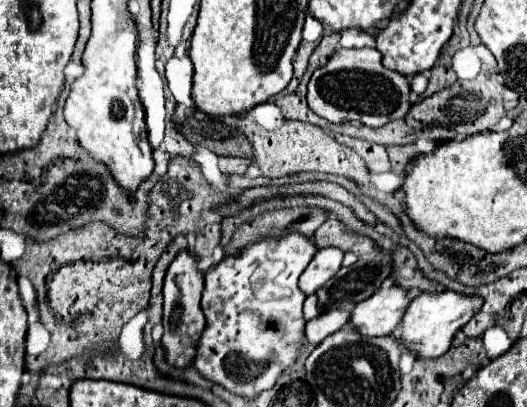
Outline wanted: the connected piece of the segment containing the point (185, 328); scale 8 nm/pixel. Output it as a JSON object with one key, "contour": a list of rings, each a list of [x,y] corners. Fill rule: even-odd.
{"contour":[[[181,251],[165,275],[165,285],[163,285],[163,297],[165,297],[163,329],[165,333],[161,339],[161,347],[165,349],[165,361],[179,369],[189,367],[193,363],[199,337],[205,329],[205,317],[199,307],[201,291],[203,291],[203,275],[197,269],[197,261],[189,251]]]}

